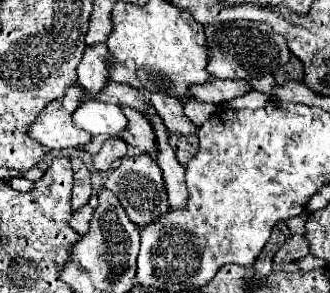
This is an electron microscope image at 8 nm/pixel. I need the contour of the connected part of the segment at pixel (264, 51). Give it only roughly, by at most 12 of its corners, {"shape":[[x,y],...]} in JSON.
{"shape":[[265,22],[205,28],[207,72],[253,80],[289,62]]}

